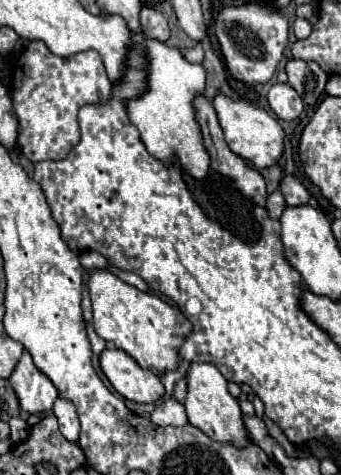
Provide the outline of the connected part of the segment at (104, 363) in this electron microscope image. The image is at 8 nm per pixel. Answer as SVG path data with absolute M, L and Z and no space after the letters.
M105 349L101 353L101 369L117 393L129 401L155 403L165 393L159 375L155 375L151 369L139 367L137 361L121 349Z

